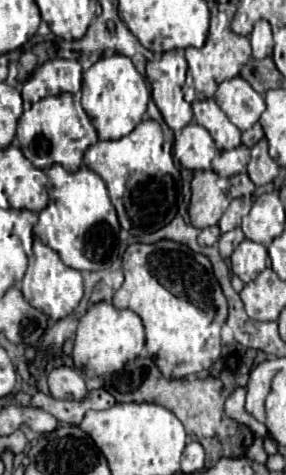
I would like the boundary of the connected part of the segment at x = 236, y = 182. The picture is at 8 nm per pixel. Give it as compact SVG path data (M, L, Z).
M240 172L236 176L230 178L230 196L232 198L238 198L238 196L252 196L252 192L256 190L254 182L248 178L246 172Z

